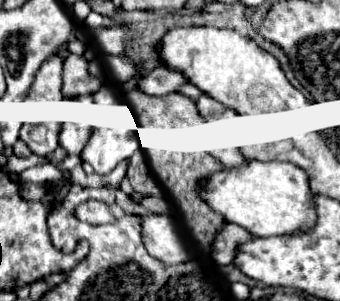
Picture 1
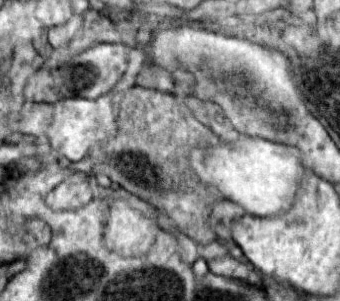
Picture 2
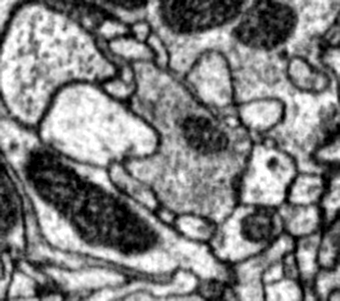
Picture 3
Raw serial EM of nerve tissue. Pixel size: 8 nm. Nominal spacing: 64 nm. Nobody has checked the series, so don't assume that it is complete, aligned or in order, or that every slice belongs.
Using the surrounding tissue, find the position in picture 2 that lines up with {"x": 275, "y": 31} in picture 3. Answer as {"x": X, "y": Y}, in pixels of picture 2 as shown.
{"x": 65, "y": 274}

